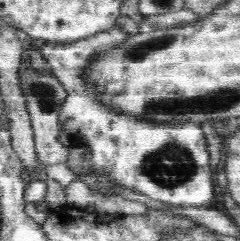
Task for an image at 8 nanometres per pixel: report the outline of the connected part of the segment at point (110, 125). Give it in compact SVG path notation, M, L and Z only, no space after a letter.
M115 24L108 31L88 35L86 38L74 42L53 43L46 42L39 51L46 60L51 72L58 77L58 81L66 89L66 98L59 113L59 127L70 134L72 138L82 136L82 144L86 144L92 152L91 170L102 176L111 178L121 186L130 188L134 192L146 194L154 200L166 202L175 206L209 206L214 198L214 180L210 169L210 154L204 132L200 125L194 122L182 124L156 123L139 120L136 116L115 112L112 105L104 105L100 95L96 95L96 85L88 79L90 62L106 50L112 50L128 40L129 34L122 31Z

